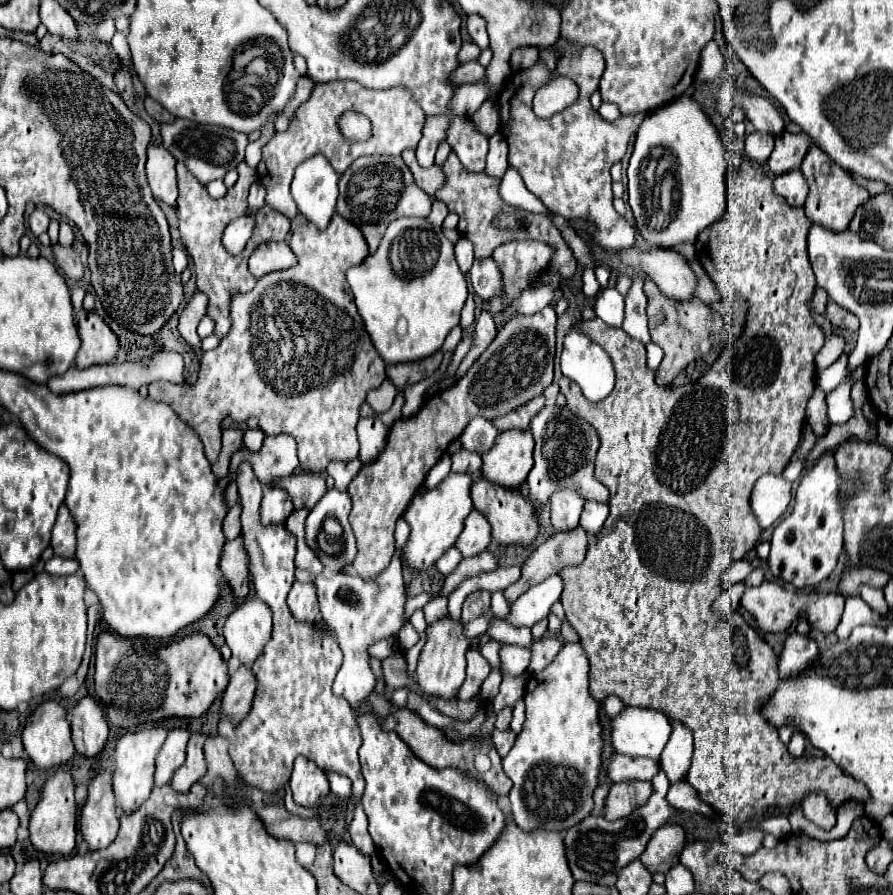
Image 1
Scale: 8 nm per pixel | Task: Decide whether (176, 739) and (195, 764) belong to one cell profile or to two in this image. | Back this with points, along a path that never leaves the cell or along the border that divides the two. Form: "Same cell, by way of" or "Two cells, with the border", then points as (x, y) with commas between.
Two cells, with the border (170, 785), (172, 777), (175, 775), (175, 772), (185, 763), (187, 742), (191, 731)

